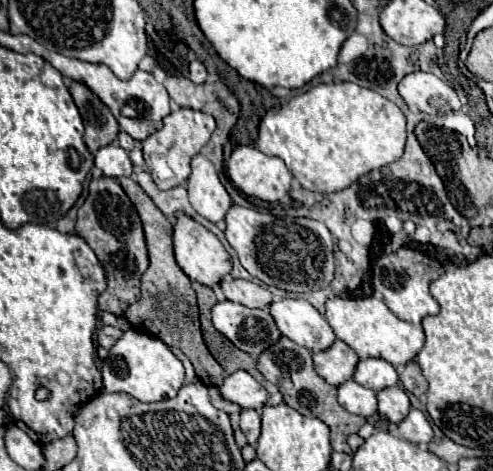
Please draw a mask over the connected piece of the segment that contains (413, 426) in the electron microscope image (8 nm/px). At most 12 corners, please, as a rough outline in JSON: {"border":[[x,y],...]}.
{"border":[[410,410],[398,430],[408,442],[428,444],[434,436],[420,410]]}

